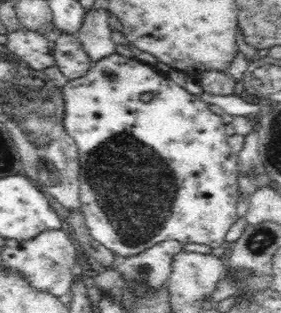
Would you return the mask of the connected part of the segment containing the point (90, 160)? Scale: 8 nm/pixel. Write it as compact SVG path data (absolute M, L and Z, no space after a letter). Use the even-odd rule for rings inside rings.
M118 53L110 54L92 63L84 76L69 80L61 91L64 99L64 114L58 118L58 121L62 122L62 125L66 127L66 132L74 138L79 150L79 199L81 202L79 214L84 216L86 226L90 230L89 234L94 240L104 244L104 247L112 253L118 254L120 259L136 256L166 240L178 241L184 245L202 244L212 249L226 245L226 234L238 218L236 204L238 204L239 197L237 187L239 161L234 148L230 145L229 136L226 135L222 116L212 113L208 103L180 87L176 84L176 80L169 77L169 74L161 73L155 66L118 55ZM146 92L151 92L154 96L151 100L144 102L142 94Z

